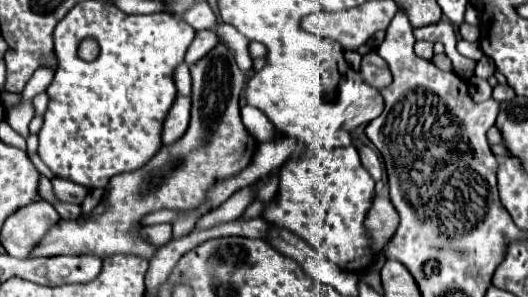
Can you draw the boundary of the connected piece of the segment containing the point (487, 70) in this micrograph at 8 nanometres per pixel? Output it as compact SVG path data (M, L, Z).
M484 55L477 63L475 74L477 77L488 79L489 77L493 76L494 71L495 64L493 60Z

